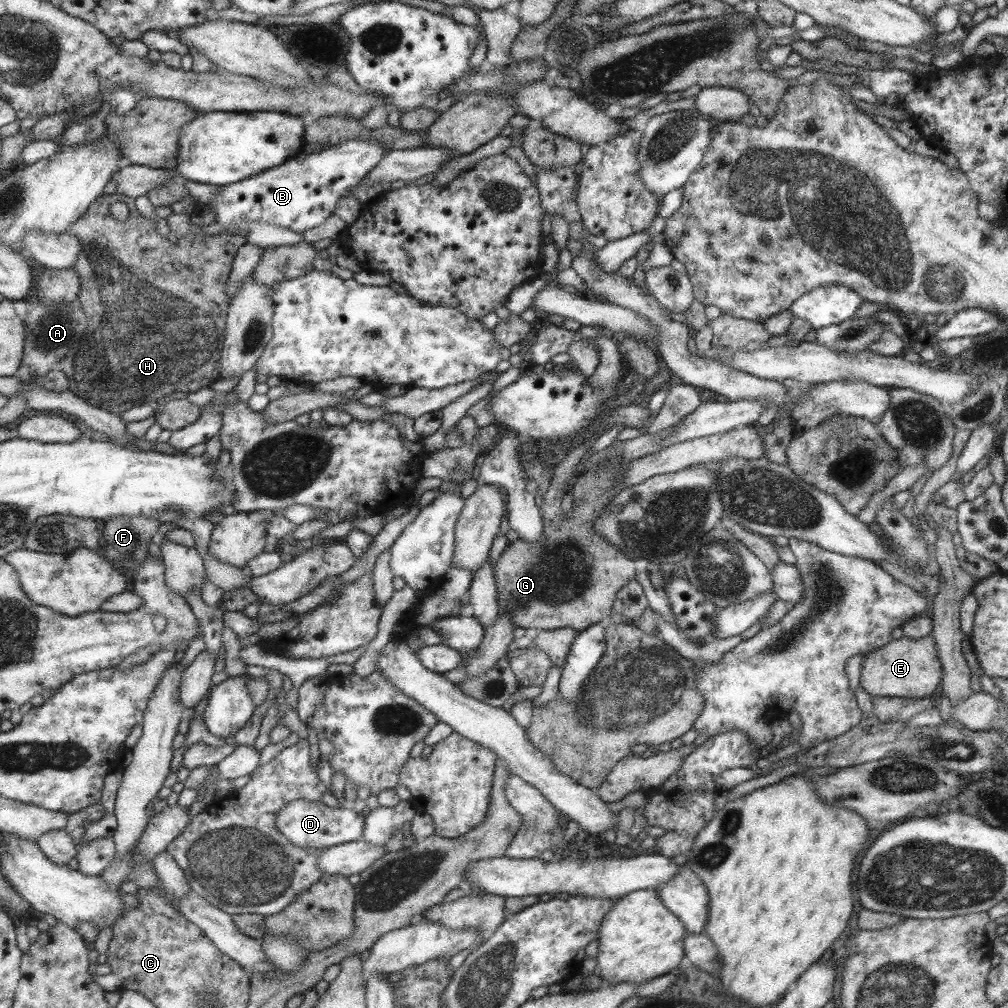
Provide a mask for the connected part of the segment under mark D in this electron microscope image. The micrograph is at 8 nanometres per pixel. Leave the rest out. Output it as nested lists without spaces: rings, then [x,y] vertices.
[[[297,799],[291,801],[285,808],[279,810],[275,819],[275,829],[293,847],[325,849],[345,843],[361,840],[365,825],[365,816],[355,809],[347,810],[344,807],[328,808],[321,804],[314,804],[313,801]]]

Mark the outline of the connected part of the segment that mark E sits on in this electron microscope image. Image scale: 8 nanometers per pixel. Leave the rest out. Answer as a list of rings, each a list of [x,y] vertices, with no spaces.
[[[931,634],[911,640],[900,637],[885,647],[867,653],[861,661],[860,686],[871,697],[922,699],[938,691],[942,682],[942,662],[938,658],[938,646]]]

